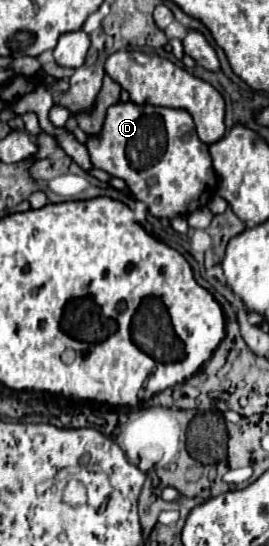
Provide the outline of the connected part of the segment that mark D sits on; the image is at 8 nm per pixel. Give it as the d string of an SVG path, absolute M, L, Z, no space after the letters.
M132 100L116 102L106 110L100 134L88 136L86 148L94 168L122 178L130 192L158 218L188 216L206 206L218 188L208 144L200 142L192 116L186 110L140 106Z

